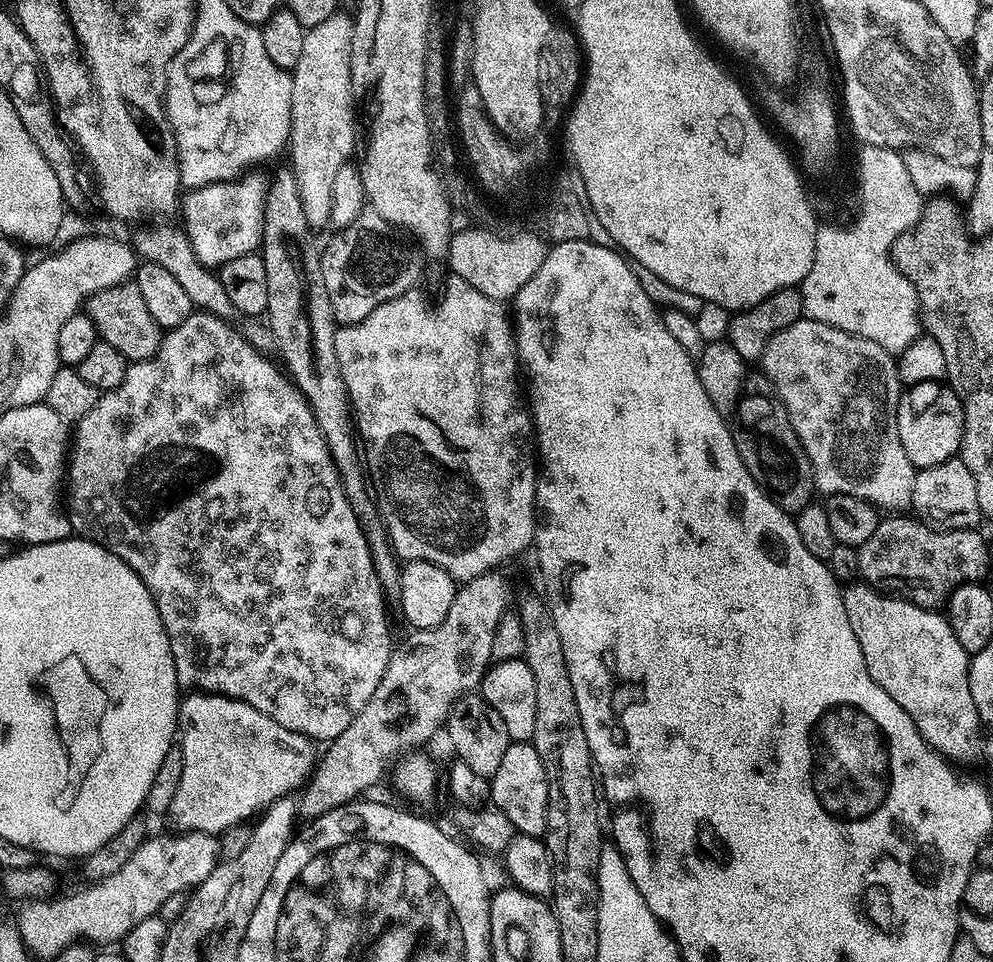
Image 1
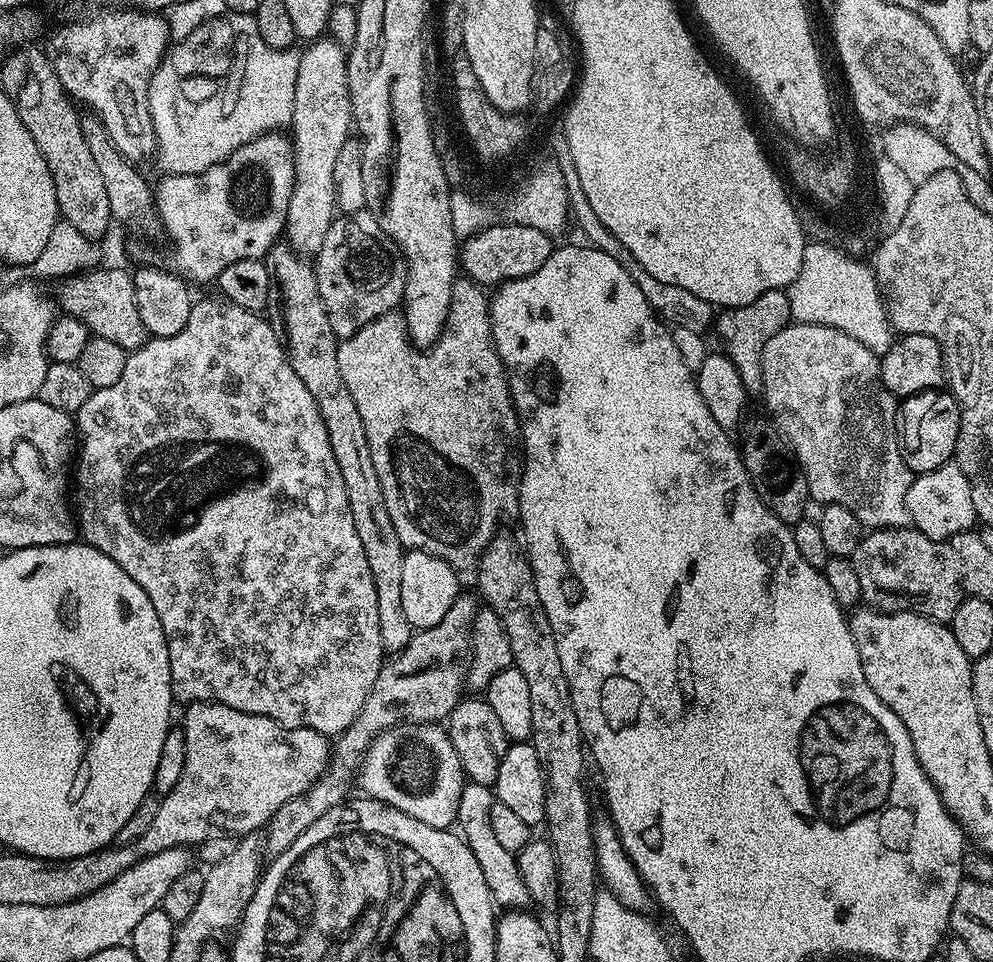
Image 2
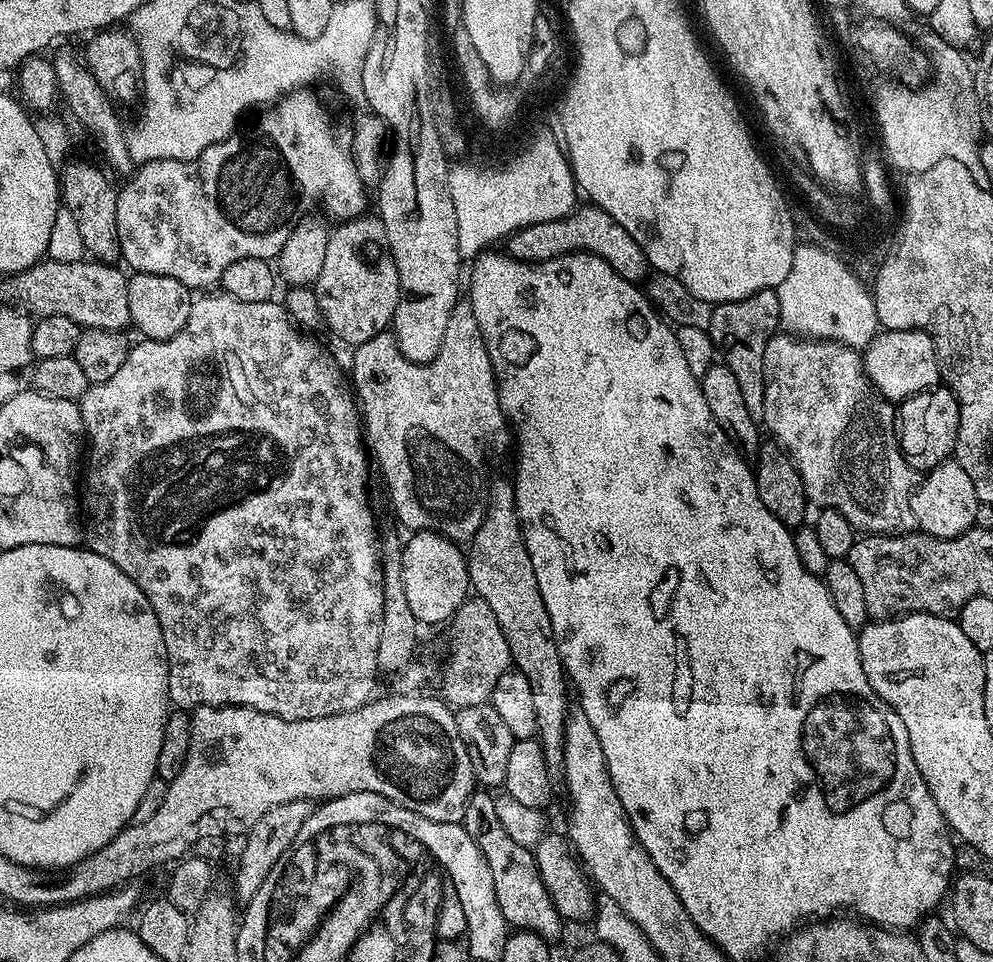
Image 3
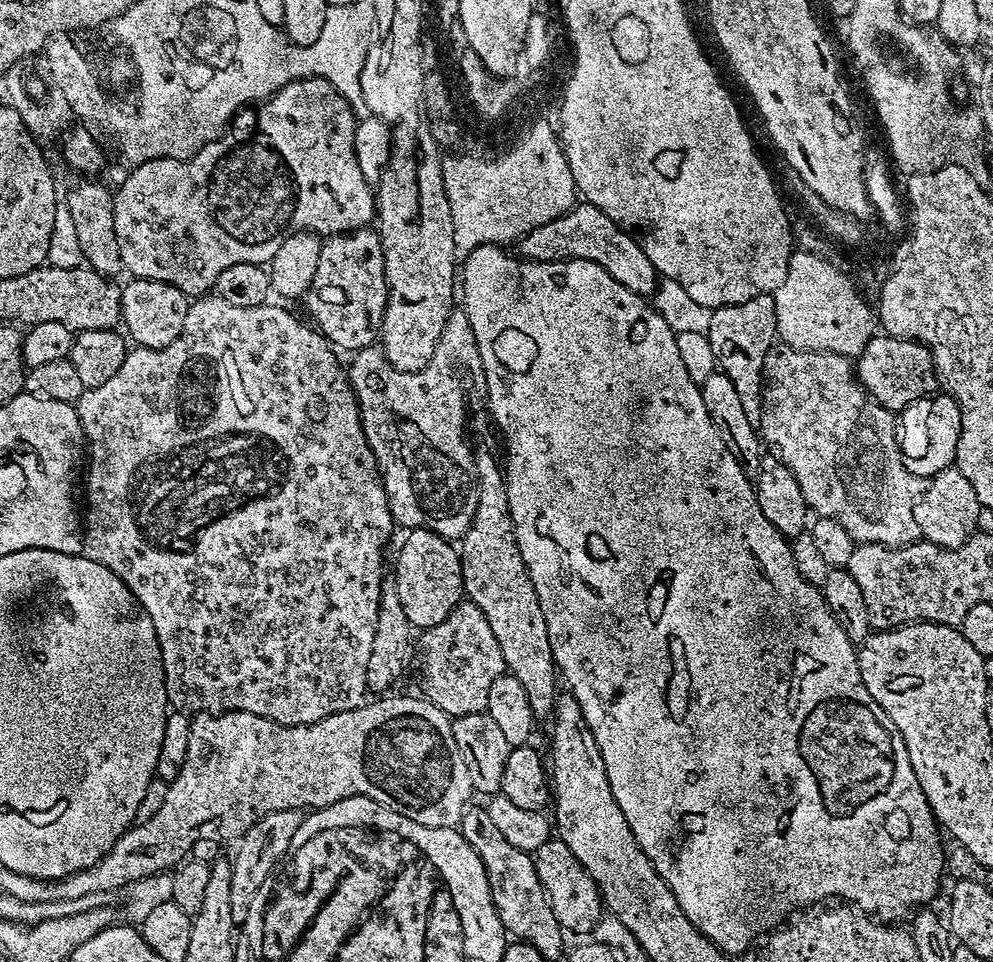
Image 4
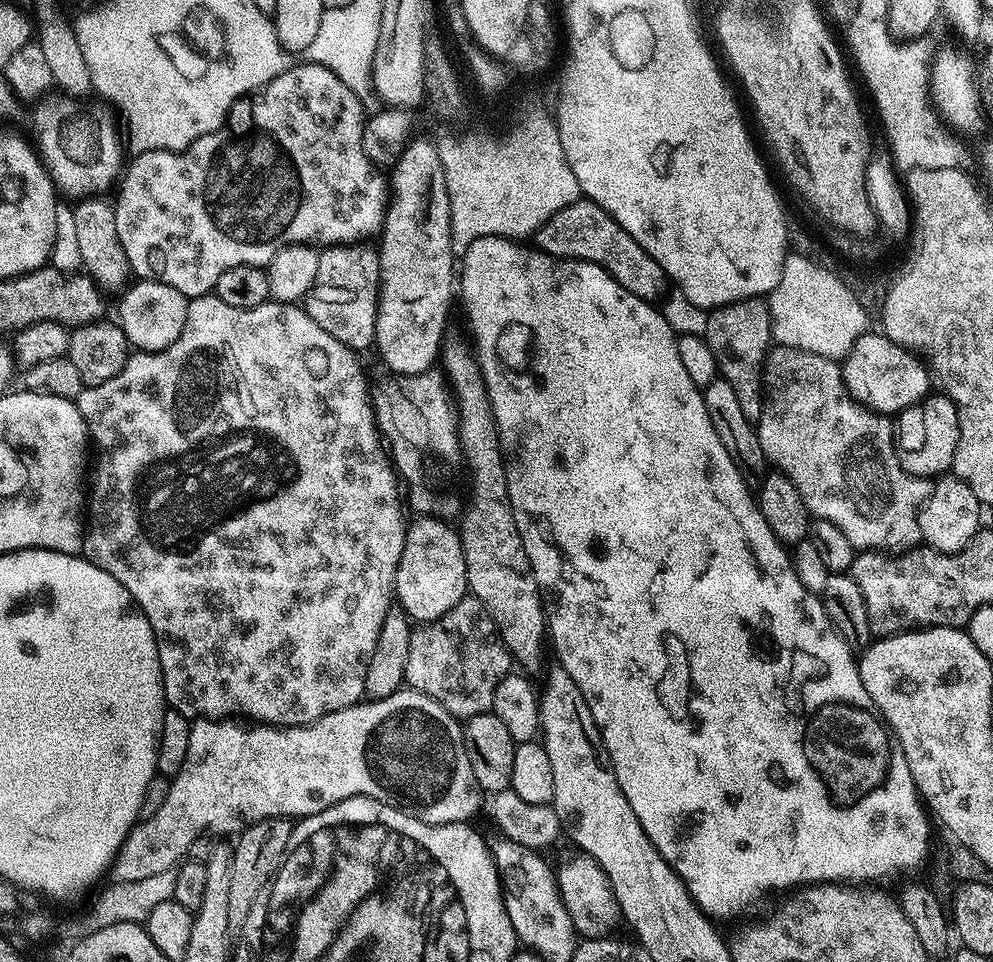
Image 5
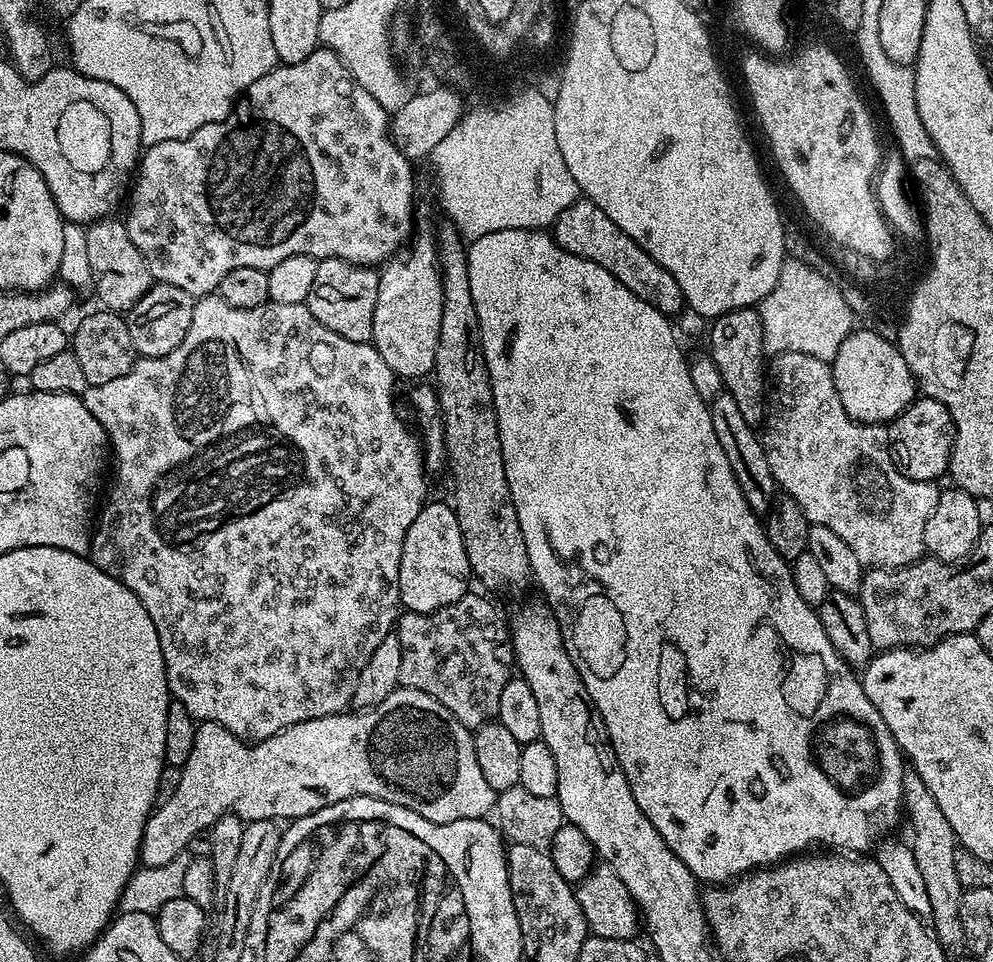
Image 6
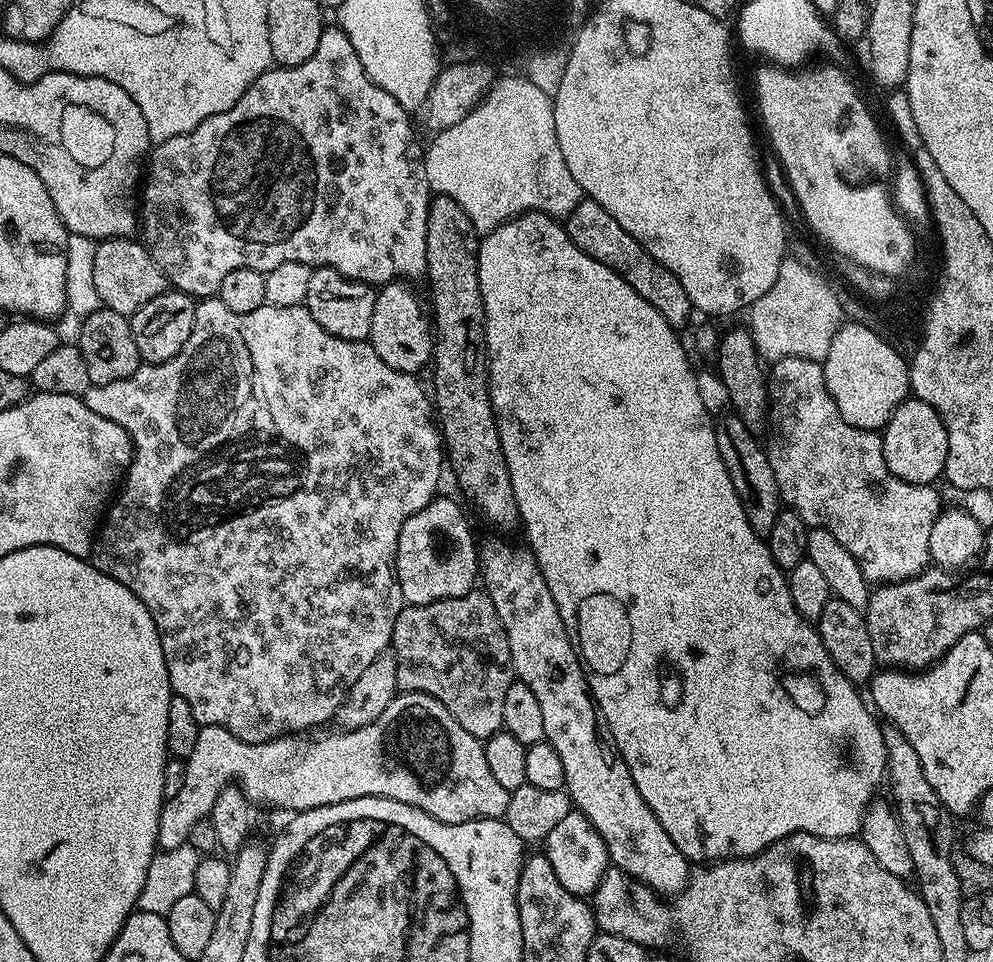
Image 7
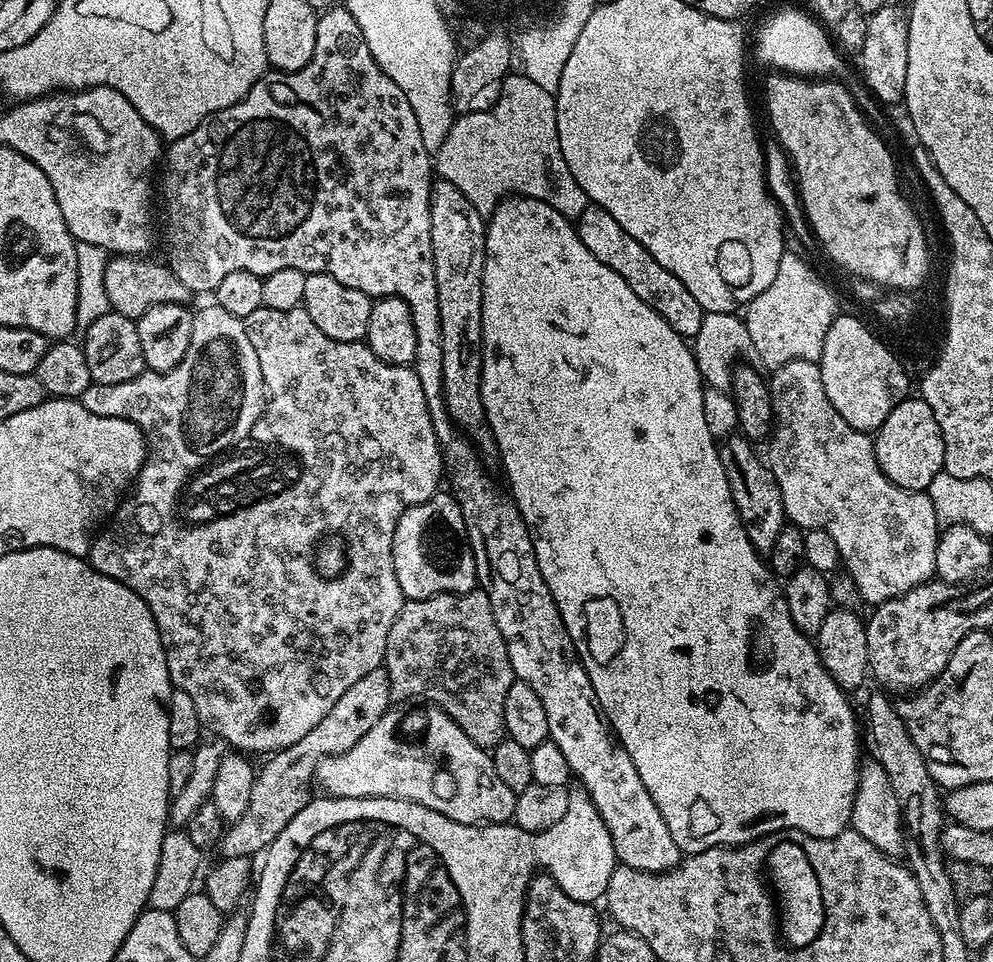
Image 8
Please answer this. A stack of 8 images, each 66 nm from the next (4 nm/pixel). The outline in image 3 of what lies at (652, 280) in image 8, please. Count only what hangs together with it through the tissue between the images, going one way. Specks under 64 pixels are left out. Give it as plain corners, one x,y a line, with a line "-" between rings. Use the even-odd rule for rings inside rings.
595,206
587,207
577,207
568,216
556,221
538,222
518,229
507,237
507,255
529,264
541,264
543,260
553,260
567,252
588,252
605,260
619,276
626,278
631,284
639,285
650,272
646,254
638,246
638,242
634,242
634,238
630,238
630,234
626,234
626,230
622,230
622,226
614,222
614,218
610,218
610,214

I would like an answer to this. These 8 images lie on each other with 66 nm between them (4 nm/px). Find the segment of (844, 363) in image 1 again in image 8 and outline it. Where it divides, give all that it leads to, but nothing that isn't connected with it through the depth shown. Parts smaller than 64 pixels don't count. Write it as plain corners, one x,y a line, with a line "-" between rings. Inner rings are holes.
795,360
778,366
771,373
768,389
772,395
774,427
767,441
766,463
782,490
784,515
801,530
826,530
838,546
847,577
856,584
856,593
868,606
898,598
914,586
922,586
936,574
936,547
942,525
936,519
934,502
927,491
915,492
894,486
878,466
876,445
867,432
854,430
826,398
820,365
815,360

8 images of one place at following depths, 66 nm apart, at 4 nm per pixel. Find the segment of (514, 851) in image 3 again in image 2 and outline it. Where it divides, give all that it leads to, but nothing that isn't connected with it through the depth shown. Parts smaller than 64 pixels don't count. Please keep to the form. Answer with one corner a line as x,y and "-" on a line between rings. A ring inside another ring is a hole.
465,783
462,798
458,800
458,814
456,815
458,828
462,833
464,843
474,854
474,858
478,858
478,866
482,866
482,874
486,878
486,886
490,890
493,901
501,909
504,907
504,910
524,910
533,903
533,898
526,888
526,882
522,880
519,859
510,850
506,850
506,846
498,842
498,834
494,834
493,803
494,792
489,785

